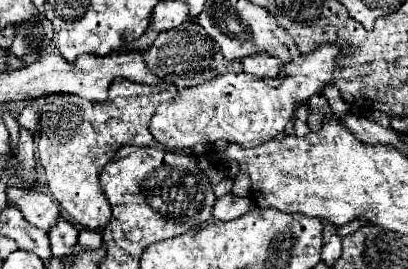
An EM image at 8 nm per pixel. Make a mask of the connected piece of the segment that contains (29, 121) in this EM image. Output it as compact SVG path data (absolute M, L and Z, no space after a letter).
M29 104L21 111L21 115L19 115L19 119L17 119L17 121L21 123L21 127L29 129L31 133L35 133L35 127L37 127L37 123L39 122L37 110L35 104Z

